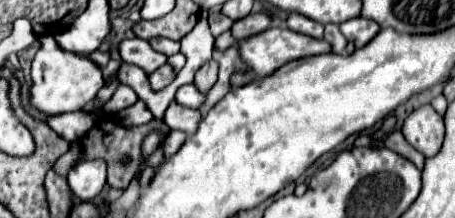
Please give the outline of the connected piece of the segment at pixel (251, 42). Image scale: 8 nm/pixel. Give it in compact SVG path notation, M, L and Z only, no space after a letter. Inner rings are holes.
M269 28L265 32L259 32L255 36L239 40L239 56L247 64L253 78L265 78L265 76L273 74L277 68L281 68L283 64L291 62L291 60L297 60L297 58L303 58L303 56L325 54L325 52L331 52L331 46L325 40L307 38L305 34L293 32L289 28Z

